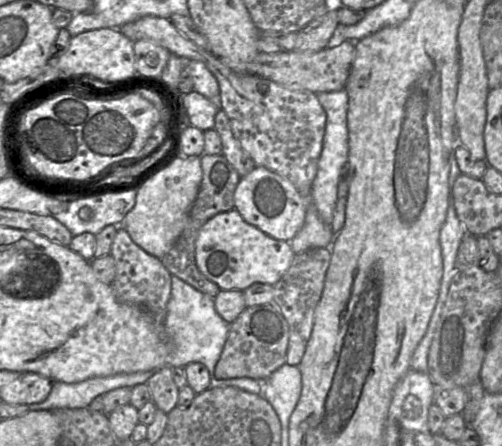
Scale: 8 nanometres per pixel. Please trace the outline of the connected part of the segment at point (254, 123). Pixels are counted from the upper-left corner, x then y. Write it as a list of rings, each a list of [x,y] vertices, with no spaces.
[[[144,16],[122,25],[118,30],[133,42],[150,39],[165,47],[170,53],[191,60],[203,62],[215,76],[220,89],[218,107],[229,118],[234,137],[253,159],[258,167],[264,167],[288,180],[303,197],[310,196],[312,183],[316,177],[318,161],[323,147],[326,127],[326,113],[320,105],[317,94],[299,87],[287,87],[251,73],[236,73],[223,64],[208,49],[202,49],[185,37],[171,23],[170,19],[157,16]]]

